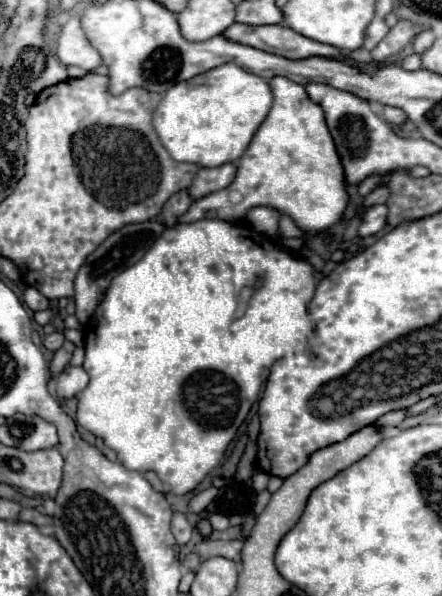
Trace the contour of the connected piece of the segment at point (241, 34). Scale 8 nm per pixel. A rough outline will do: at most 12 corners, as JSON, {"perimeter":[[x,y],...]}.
{"perimeter":[[232,24],[224,36],[290,60],[334,58],[358,66],[338,48],[284,24]]}

